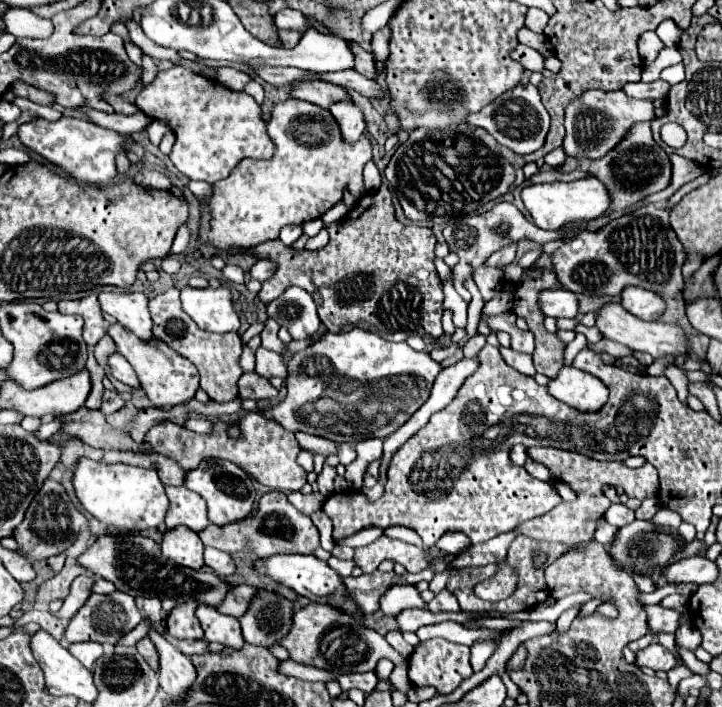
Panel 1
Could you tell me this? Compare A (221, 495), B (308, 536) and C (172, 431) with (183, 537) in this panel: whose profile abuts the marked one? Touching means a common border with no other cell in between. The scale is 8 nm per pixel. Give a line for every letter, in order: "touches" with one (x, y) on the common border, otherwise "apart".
A: apart
B: touches (201, 539)
C: apart

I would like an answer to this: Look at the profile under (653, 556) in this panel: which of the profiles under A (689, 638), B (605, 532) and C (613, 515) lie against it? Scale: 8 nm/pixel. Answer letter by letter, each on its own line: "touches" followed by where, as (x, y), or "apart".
A: apart
B: touches (615, 537)
C: touches (626, 525)

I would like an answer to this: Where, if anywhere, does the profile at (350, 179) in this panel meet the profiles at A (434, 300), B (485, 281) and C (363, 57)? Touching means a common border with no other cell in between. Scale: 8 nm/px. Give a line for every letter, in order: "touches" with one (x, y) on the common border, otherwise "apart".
A: touches (262, 243)
B: apart
C: apart

